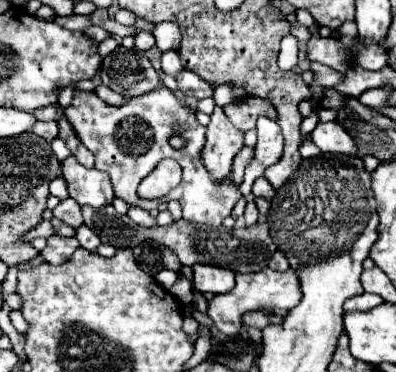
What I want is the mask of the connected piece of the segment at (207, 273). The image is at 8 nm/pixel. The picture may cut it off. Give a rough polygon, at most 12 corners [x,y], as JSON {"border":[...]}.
{"border":[[195,265],[195,289],[227,293],[235,273],[215,265]]}

